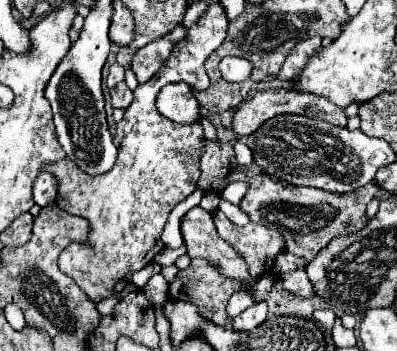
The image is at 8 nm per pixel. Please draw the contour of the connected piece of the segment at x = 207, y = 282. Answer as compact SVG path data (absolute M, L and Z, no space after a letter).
M192 259L190 267L184 271L178 271L176 279L170 283L170 299L184 299L192 305L198 307L198 311L206 317L212 319L216 325L228 325L232 323L232 319L226 313L228 307L228 299L230 295L234 295L234 291L240 291L242 283L234 283L234 279L226 279L226 275L222 275L218 271L218 267L212 267L212 263L206 263L206 259Z

